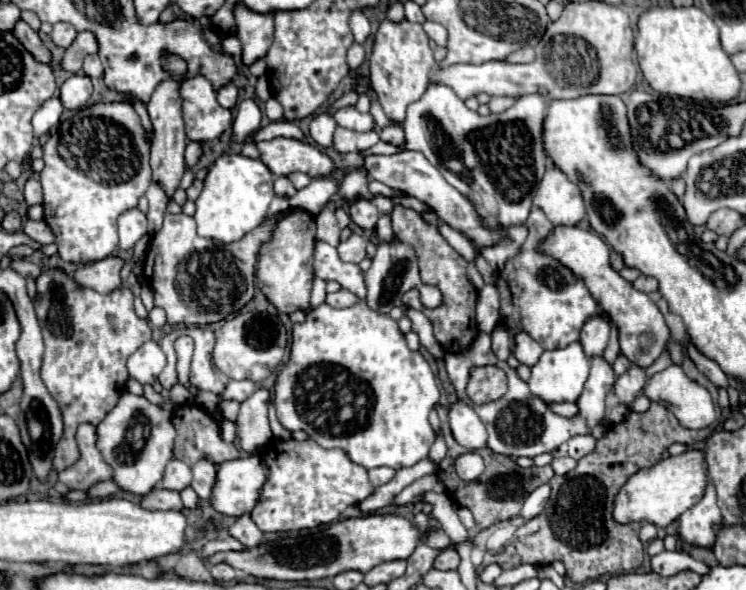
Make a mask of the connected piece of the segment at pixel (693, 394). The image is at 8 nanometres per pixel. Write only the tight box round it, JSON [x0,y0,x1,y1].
[642,364,716,428]

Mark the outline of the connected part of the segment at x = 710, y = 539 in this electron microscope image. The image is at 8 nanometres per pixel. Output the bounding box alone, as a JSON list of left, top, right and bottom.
[678,482,722,548]

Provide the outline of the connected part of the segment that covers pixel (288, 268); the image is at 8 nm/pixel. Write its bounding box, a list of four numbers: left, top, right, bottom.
[256,208,316,312]

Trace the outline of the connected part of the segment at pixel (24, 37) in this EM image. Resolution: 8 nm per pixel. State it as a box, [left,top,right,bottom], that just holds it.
[12,20,50,64]

